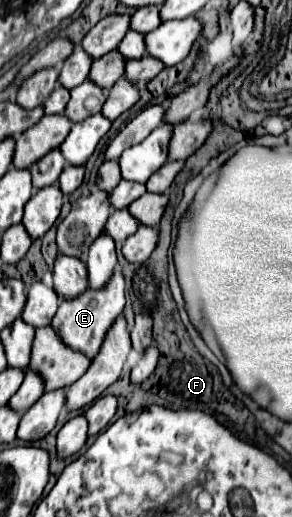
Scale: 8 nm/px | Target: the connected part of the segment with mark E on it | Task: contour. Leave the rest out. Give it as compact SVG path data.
M116 270L110 276L110 282L102 286L102 290L84 290L82 294L78 294L78 298L62 300L56 316L52 318L52 326L70 348L84 352L88 358L94 358L108 328L122 314L122 310L124 310L124 276L120 270Z

